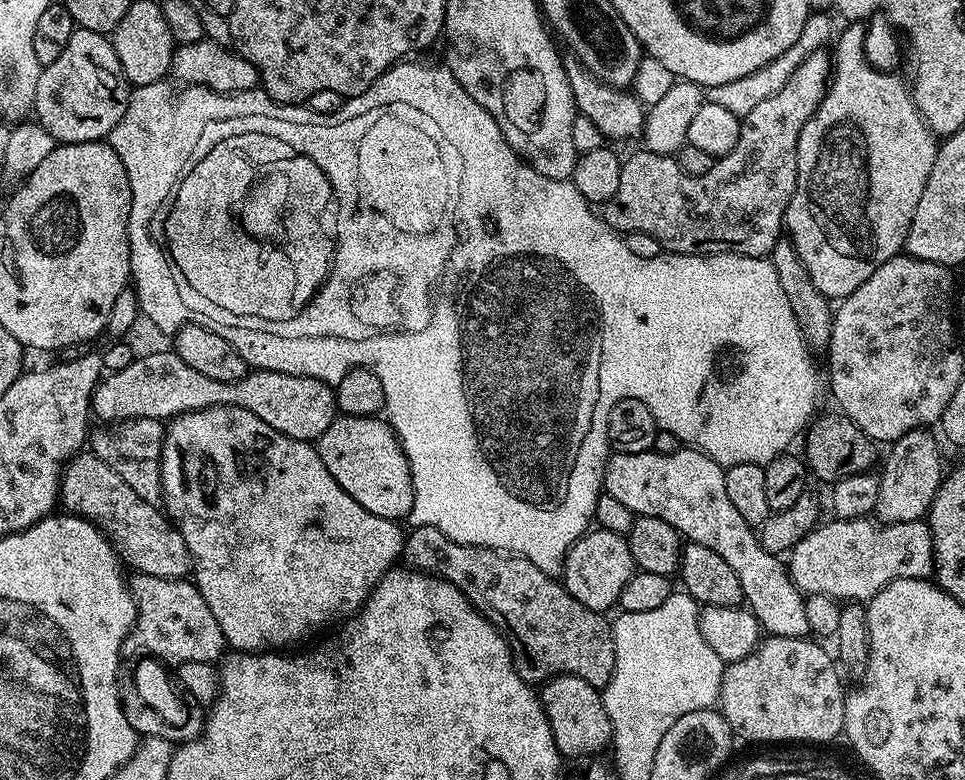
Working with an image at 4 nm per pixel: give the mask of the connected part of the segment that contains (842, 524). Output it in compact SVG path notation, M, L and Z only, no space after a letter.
M832 518L829 524L821 523L810 534L806 534L806 538L795 544L786 556L788 572L801 592L810 596L826 594L838 602L867 602L874 598L874 594L878 594L878 590L882 590L895 580L923 580L931 577L935 562L932 532L924 520L881 524L872 518L863 520Z

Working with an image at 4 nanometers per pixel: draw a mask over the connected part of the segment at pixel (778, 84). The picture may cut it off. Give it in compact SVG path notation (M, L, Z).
M824 10L813 11L802 26L802 34L798 34L798 42L794 42L794 46L790 46L790 50L786 50L786 54L782 54L778 58L774 58L774 62L754 70L754 74L746 74L746 78L734 78L734 82L722 82L722 86L707 89L707 103L723 106L726 110L730 110L730 114L742 118L746 114L750 114L750 110L756 109L766 98L778 94L778 90L782 90L782 86L786 86L790 74L794 74L794 70L798 70L800 63L810 54L821 51L828 39L828 43L833 39L832 20L828 15L829 13Z

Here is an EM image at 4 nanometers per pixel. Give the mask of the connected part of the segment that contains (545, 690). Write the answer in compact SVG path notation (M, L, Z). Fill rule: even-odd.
M558 675L547 681L538 695L561 757L584 756L595 748L607 749L611 745L612 723L606 714L601 689L577 676Z

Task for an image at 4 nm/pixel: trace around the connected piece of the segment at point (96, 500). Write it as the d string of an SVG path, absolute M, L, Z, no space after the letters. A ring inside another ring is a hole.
M81 451L64 465L64 472L60 476L59 503L65 504L68 507L65 509L71 515L81 516L84 520L95 524L108 537L108 541L116 549L121 561L129 569L136 568L132 570L137 573L145 572L154 578L170 578L171 580L182 580L189 575L190 557L186 538L182 538L175 524L157 505L142 502L142 498L138 498L138 493L119 476L118 470L110 470L110 466L106 466L106 462L102 462L102 458L95 456L92 451Z

